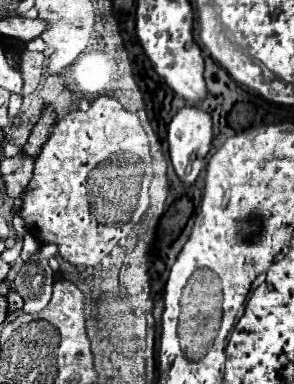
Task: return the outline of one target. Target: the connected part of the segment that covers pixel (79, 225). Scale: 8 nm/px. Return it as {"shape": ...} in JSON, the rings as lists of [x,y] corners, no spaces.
{"shape":[[[104,95],[98,97],[88,111],[72,111],[54,125],[36,159],[34,176],[23,193],[24,202],[19,214],[26,219],[30,234],[42,243],[56,243],[62,259],[72,265],[98,265],[110,255],[118,241],[128,237],[130,229],[134,229],[134,223],[116,227],[114,223],[96,223],[96,219],[92,219],[92,203],[88,203],[88,171],[100,167],[100,163],[112,159],[112,155],[150,159],[150,147],[138,117],[126,111],[114,97]]]}

